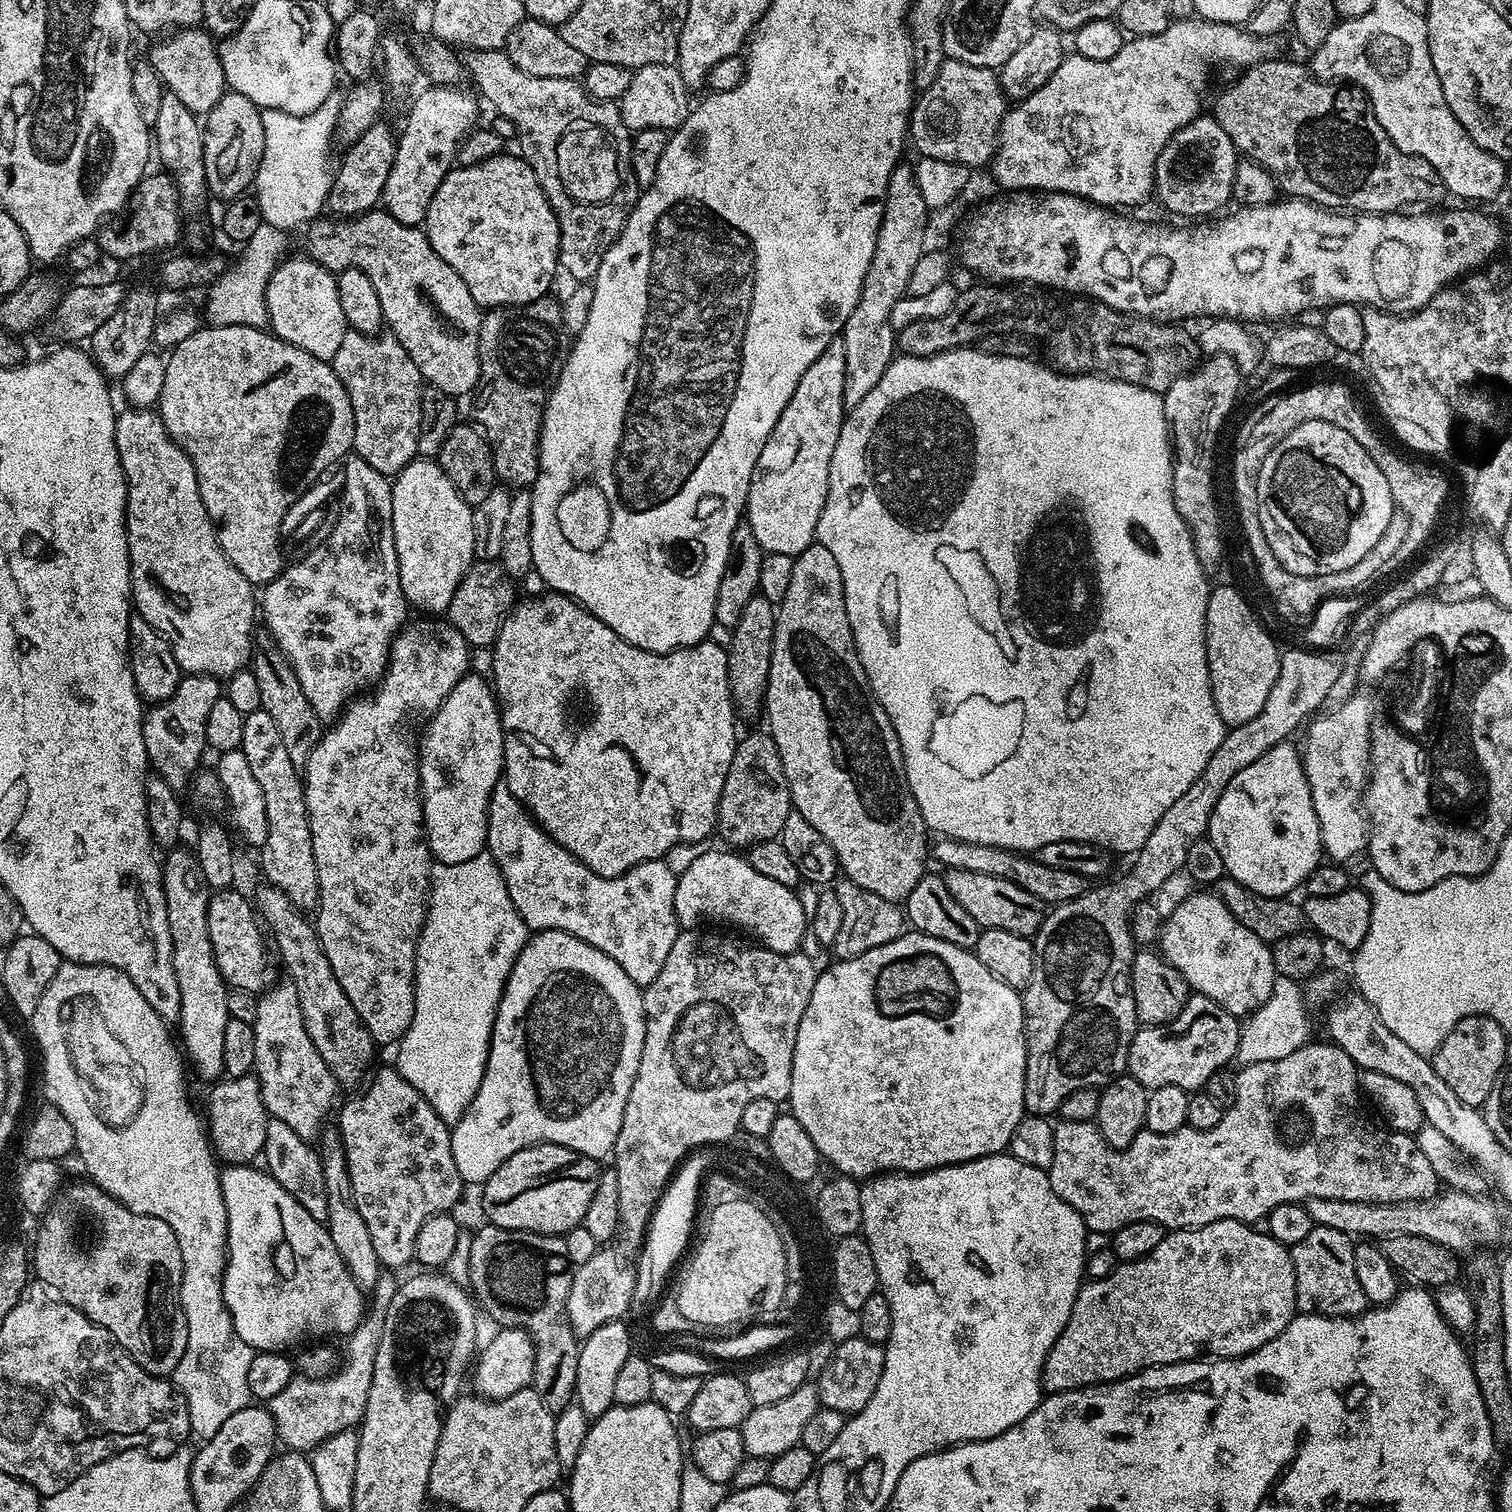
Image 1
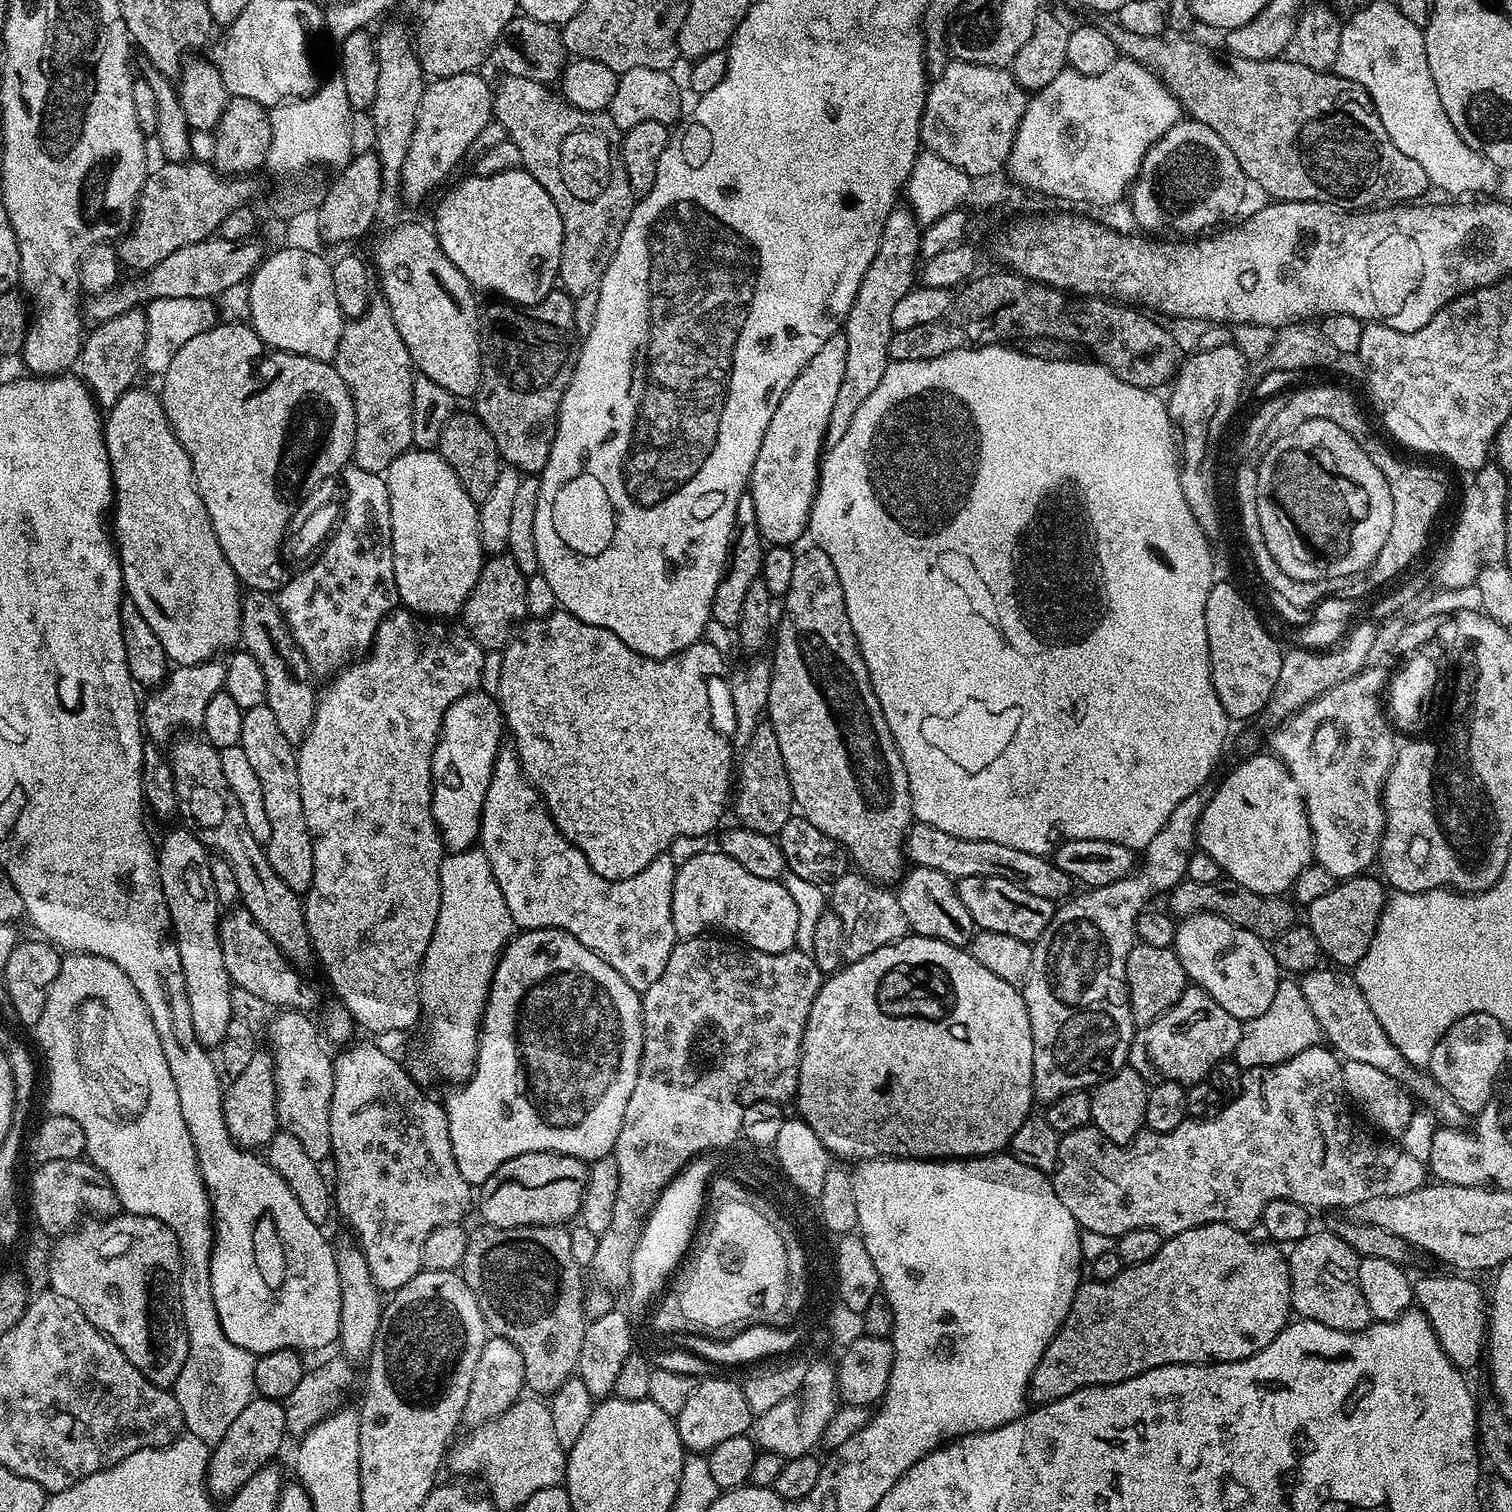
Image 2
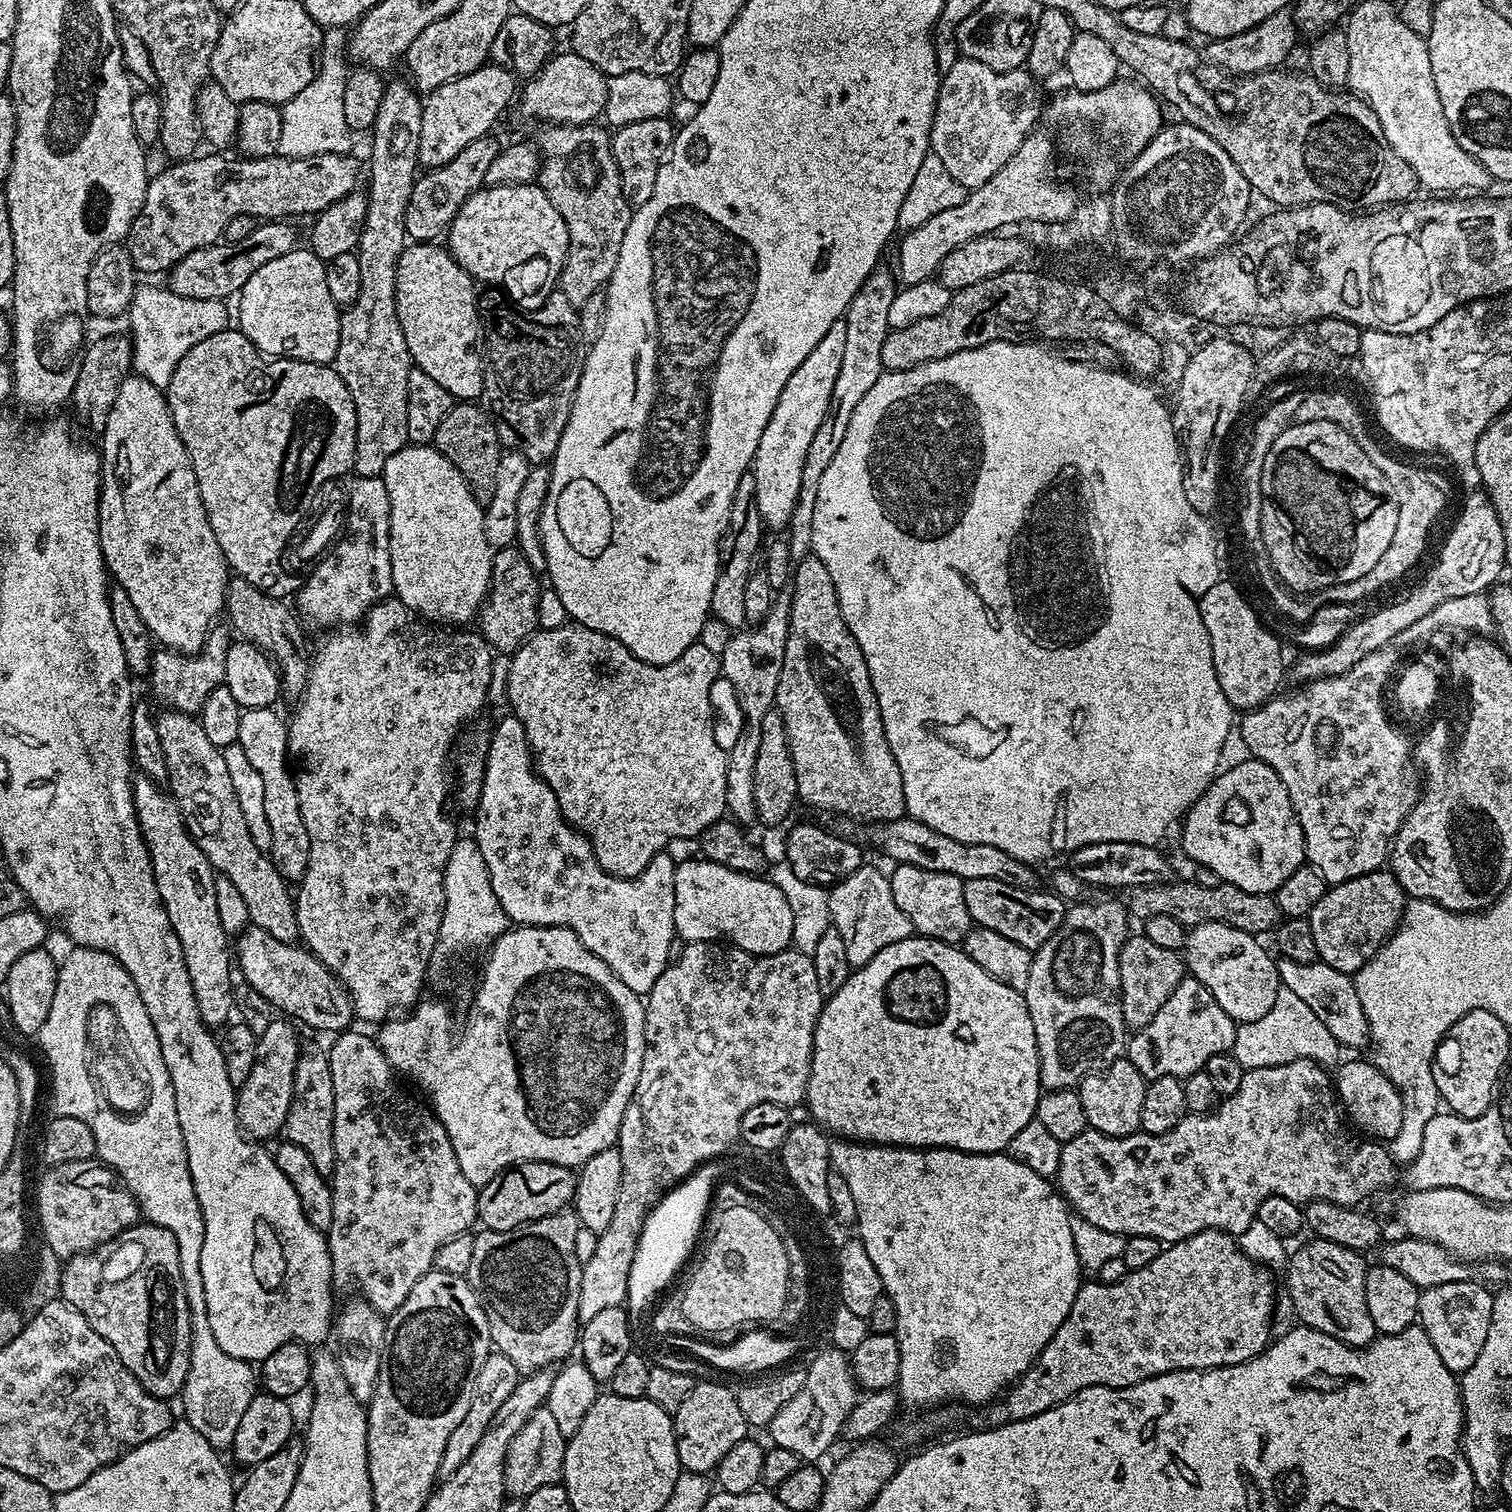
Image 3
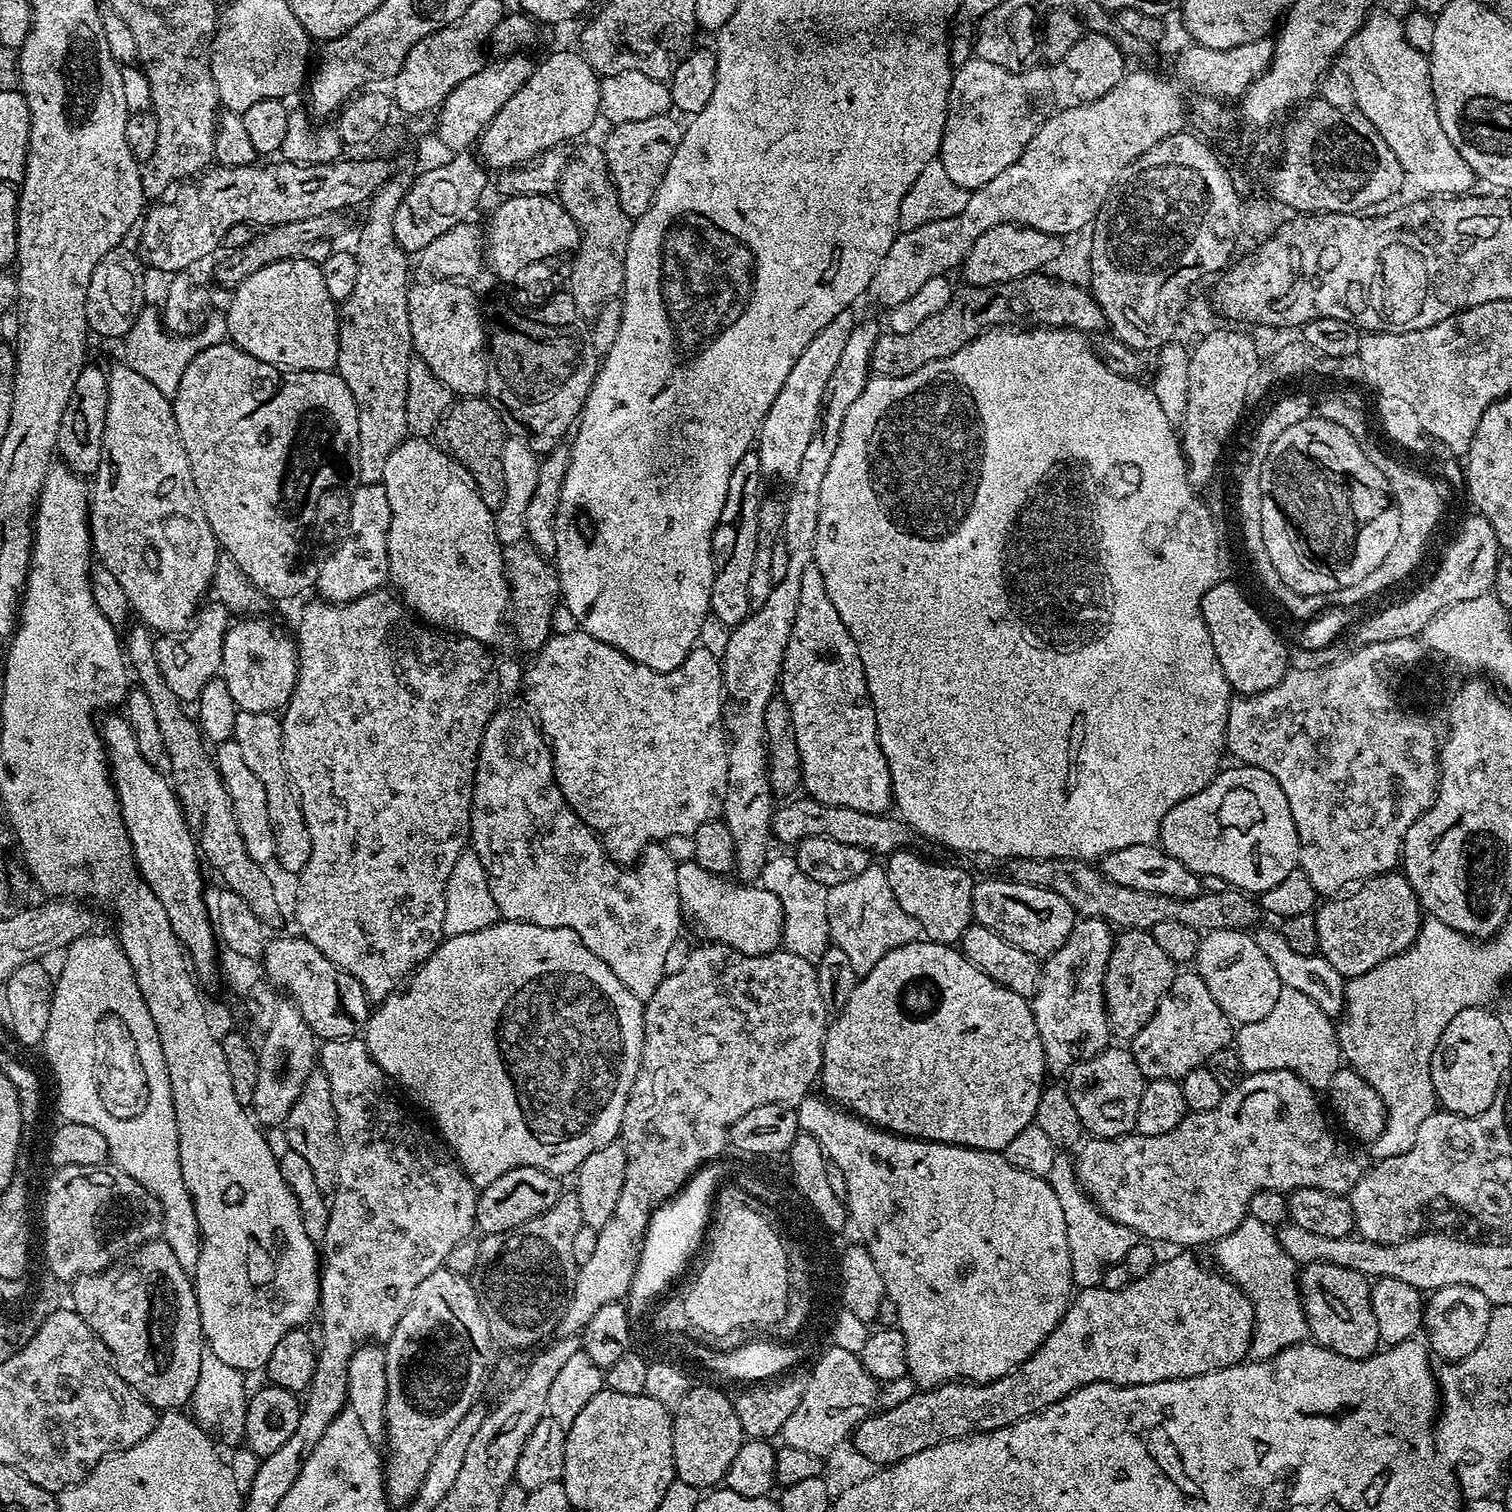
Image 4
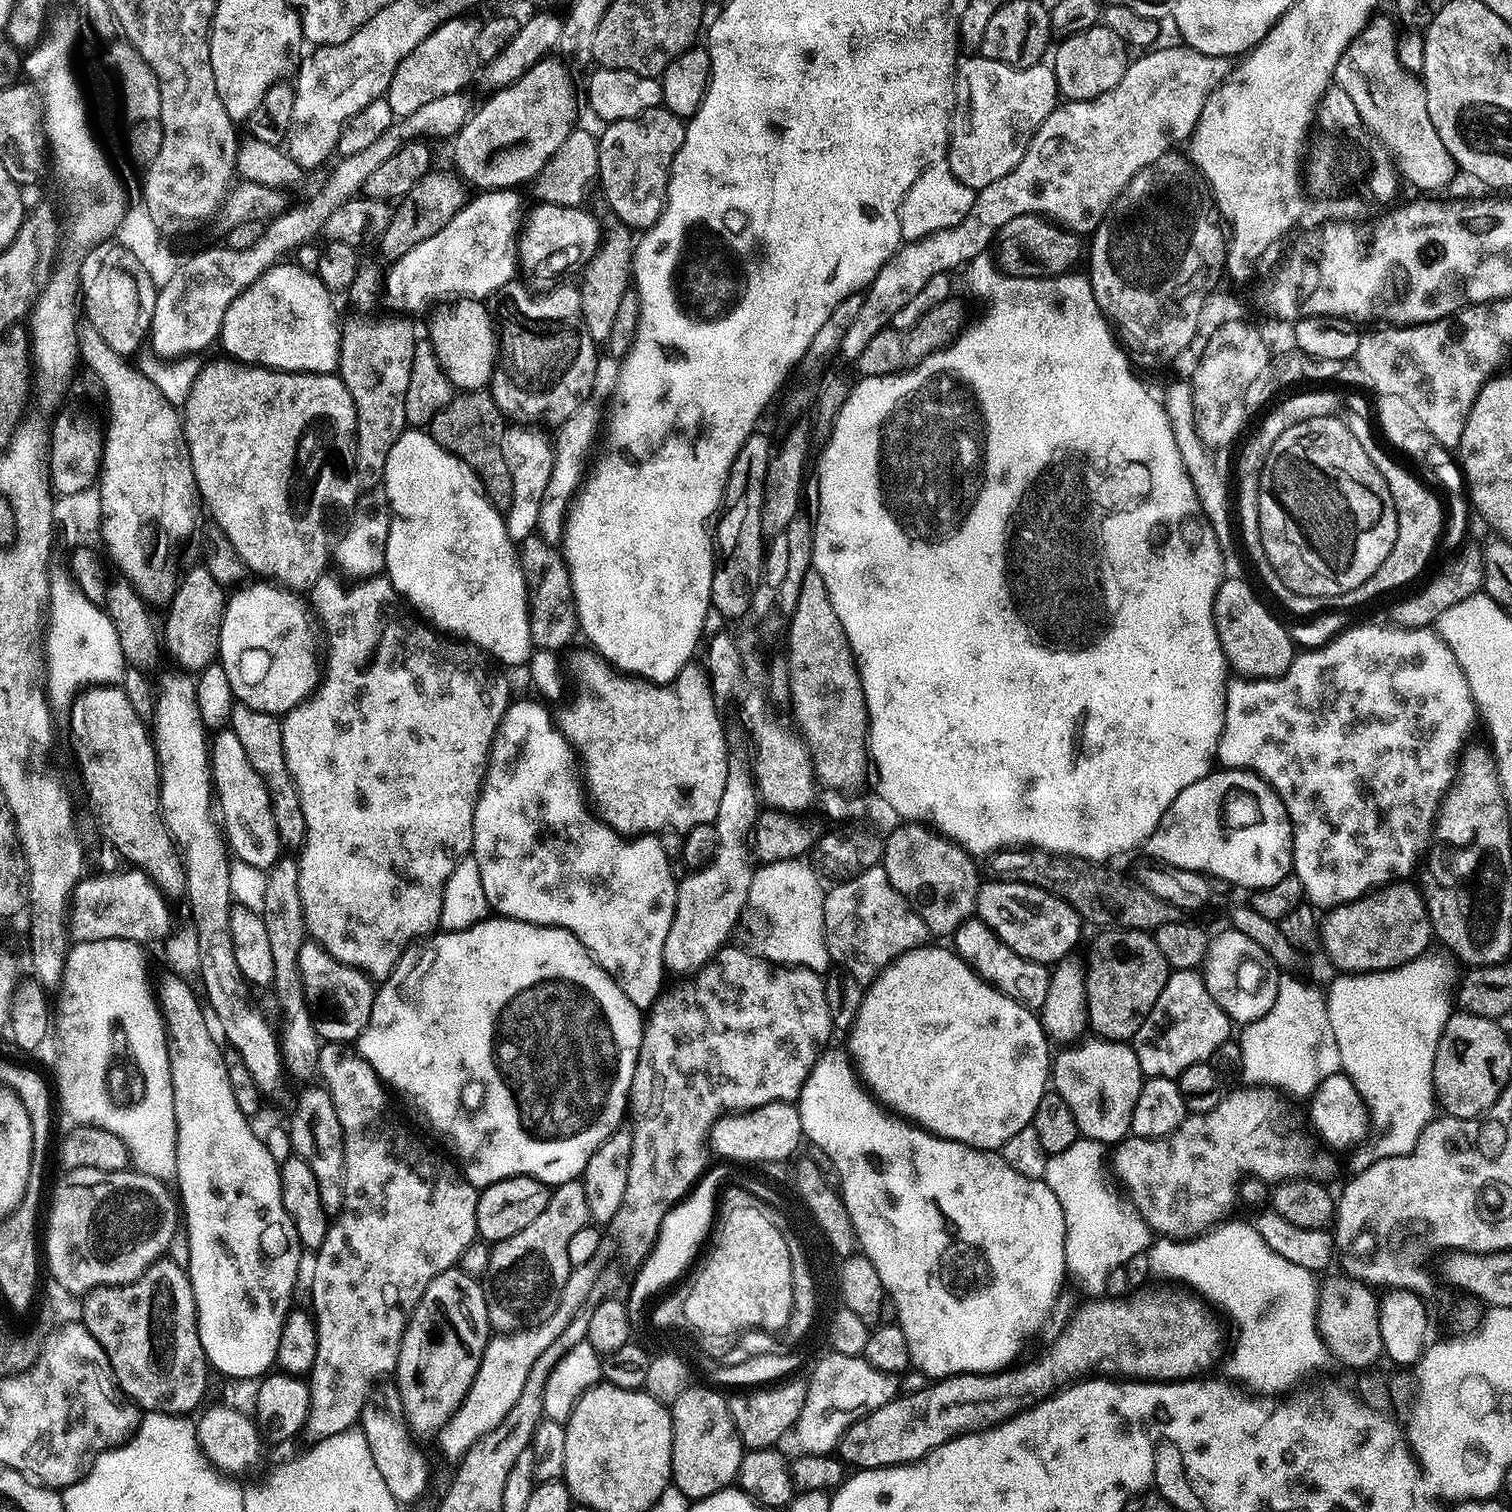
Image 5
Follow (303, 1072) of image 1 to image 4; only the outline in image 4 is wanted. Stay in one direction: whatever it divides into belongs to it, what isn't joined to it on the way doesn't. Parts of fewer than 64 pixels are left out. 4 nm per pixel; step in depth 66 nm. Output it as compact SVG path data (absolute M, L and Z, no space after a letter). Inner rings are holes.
M314 1070L306 1078L306 1086L284 1120L282 1131L288 1139L287 1147L306 1158L319 1188L326 1194L335 1192L340 1165L340 1139L336 1129L334 1098L330 1098L330 1082L324 1072Z

